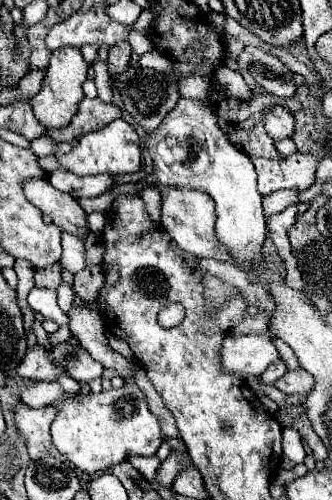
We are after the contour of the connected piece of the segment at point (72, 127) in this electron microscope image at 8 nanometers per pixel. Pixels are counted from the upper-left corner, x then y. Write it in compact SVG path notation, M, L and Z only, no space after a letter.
M99 97L95 99L83 99L79 103L79 111L73 117L73 121L67 127L60 129L49 129L48 133L55 141L67 141L73 143L77 141L81 135L91 133L91 131L99 131L105 125L109 125L111 121L121 117L121 109L113 103L103 103Z

